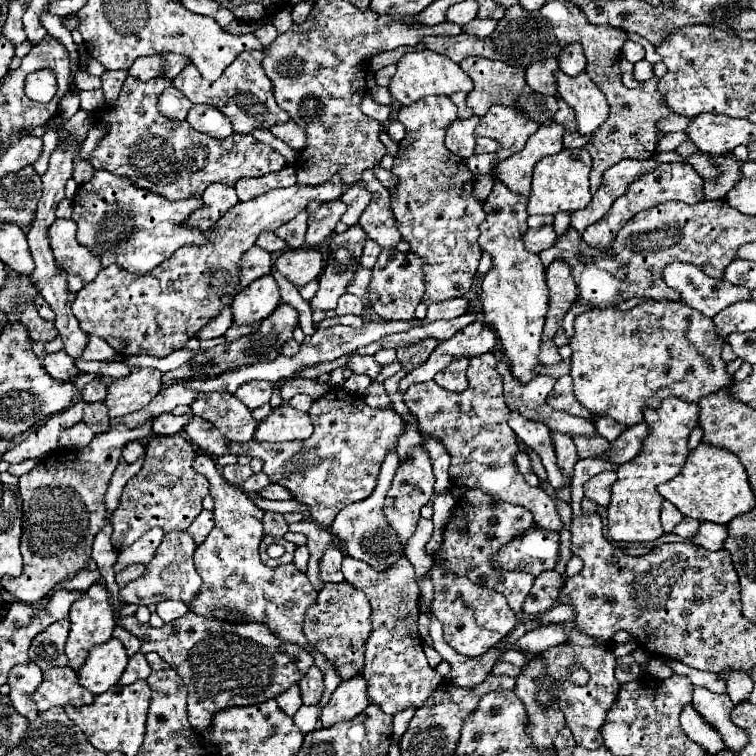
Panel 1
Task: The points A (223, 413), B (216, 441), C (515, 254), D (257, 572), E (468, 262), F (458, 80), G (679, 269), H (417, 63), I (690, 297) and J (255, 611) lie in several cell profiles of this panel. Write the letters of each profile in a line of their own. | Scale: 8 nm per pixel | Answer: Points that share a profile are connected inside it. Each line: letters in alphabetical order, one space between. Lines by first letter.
A
B
C
D J
E
F H
G I

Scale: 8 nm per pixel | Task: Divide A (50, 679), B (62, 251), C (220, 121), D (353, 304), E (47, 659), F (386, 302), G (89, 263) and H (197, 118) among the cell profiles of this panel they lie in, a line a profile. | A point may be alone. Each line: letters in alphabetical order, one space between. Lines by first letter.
A
B G
C H
D
E
F

